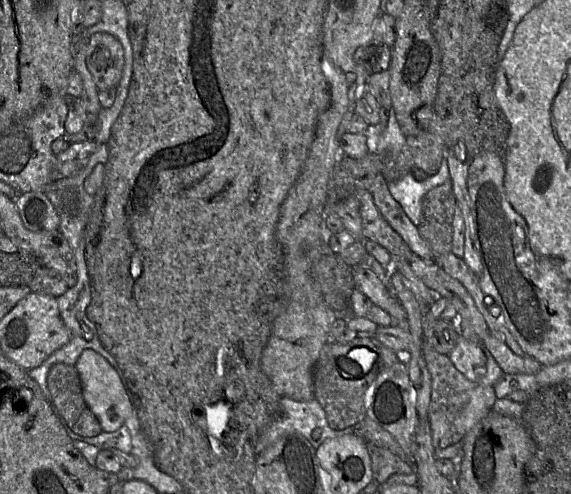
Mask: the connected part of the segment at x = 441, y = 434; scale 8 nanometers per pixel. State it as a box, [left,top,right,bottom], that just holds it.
[422,339,497,450]

